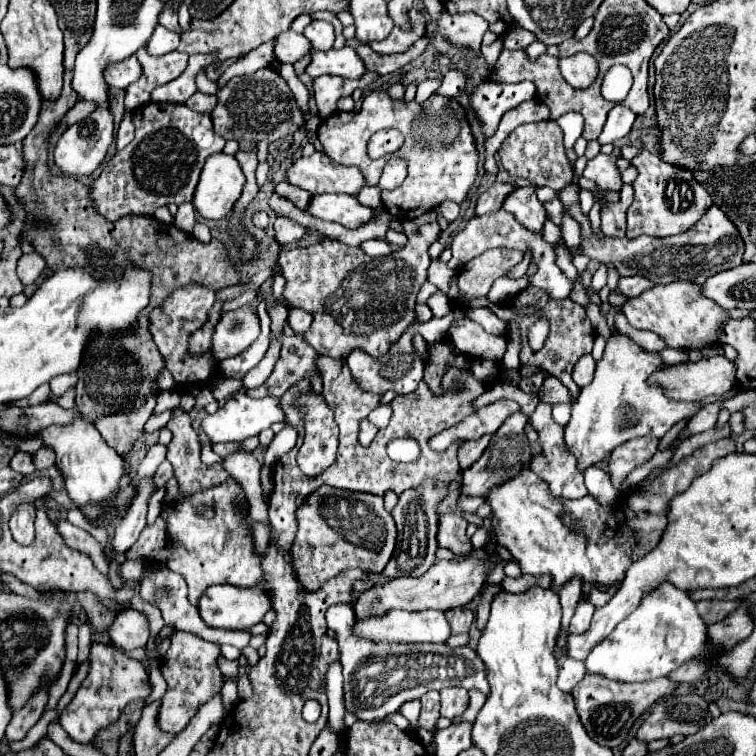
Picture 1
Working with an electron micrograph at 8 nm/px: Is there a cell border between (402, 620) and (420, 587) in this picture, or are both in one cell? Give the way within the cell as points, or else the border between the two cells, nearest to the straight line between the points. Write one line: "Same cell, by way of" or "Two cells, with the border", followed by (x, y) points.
Two cells, with the border (357, 619), (380, 618), (392, 611), (392, 609), (407, 609), (408, 611), (431, 609), (443, 611)

